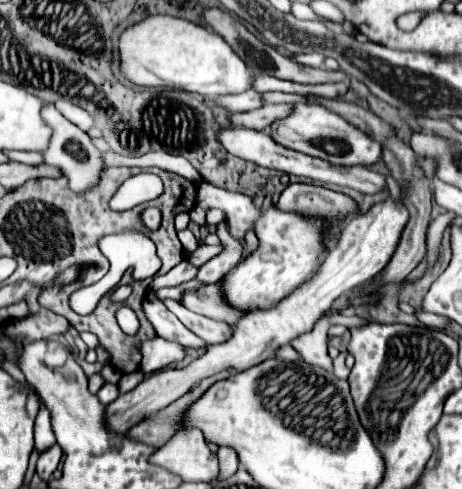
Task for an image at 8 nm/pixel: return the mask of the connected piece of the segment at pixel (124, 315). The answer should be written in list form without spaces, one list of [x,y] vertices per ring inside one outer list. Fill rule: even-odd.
[[[119,308],[117,310],[117,322],[125,334],[135,336],[139,330],[139,320],[131,308]]]

